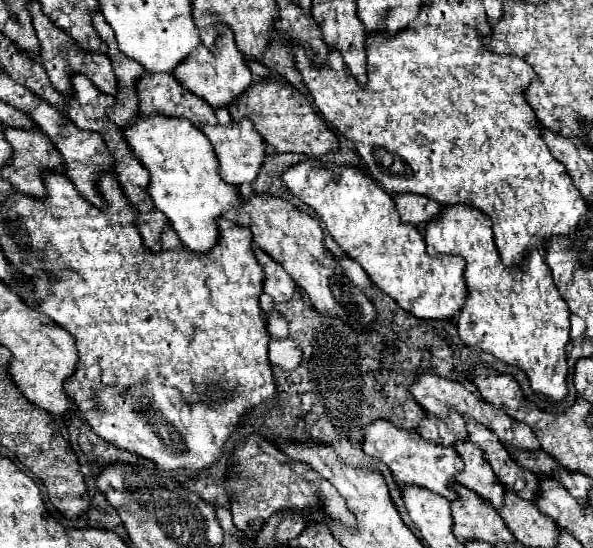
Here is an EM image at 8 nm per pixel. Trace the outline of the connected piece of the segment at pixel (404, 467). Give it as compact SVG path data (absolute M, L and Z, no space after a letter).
M377 420L377 422L365 426L363 452L371 458L385 462L399 486L415 484L415 486L427 488L435 494L441 494L449 502L455 498L455 492L453 492L455 474L463 470L463 460L461 460L461 456L457 456L455 448L431 444L431 440L425 440L417 432L397 428L397 426L389 424L389 420Z

